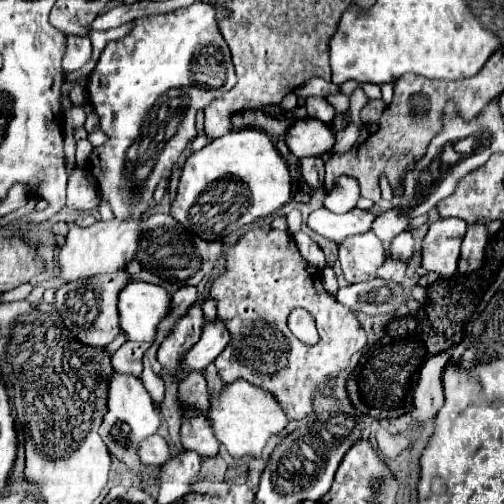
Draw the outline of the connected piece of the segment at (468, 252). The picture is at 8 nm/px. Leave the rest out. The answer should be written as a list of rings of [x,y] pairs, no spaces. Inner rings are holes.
[[[483,224],[469,226],[463,246],[461,246],[461,260],[459,260],[459,270],[457,270],[459,276],[473,274],[481,268],[485,244],[487,244],[487,226]]]

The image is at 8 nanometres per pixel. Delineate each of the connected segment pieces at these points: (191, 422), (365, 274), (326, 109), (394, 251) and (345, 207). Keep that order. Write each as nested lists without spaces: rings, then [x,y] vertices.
[[[185,408],[181,422],[181,444],[185,450],[195,450],[201,456],[215,456],[219,452],[219,440],[213,434],[213,424],[207,414]]]
[[[373,232],[347,238],[347,242],[339,244],[339,262],[349,284],[375,280],[377,270],[385,262],[385,256],[387,252],[383,242]]]
[[[321,96],[307,98],[305,108],[307,108],[309,116],[315,116],[319,120],[325,120],[327,124],[332,124],[333,118],[335,118],[335,108],[333,108],[333,104],[327,98],[321,98]]]
[[[411,230],[401,232],[401,234],[391,242],[391,248],[389,248],[391,258],[395,258],[395,260],[409,260],[409,258],[413,256],[413,242],[415,242],[415,236],[413,236]]]
[[[341,176],[335,182],[335,188],[325,196],[323,204],[325,204],[325,208],[333,210],[335,214],[345,214],[345,212],[353,210],[359,200],[361,200],[361,194],[359,194],[357,180],[349,178],[349,176]]]

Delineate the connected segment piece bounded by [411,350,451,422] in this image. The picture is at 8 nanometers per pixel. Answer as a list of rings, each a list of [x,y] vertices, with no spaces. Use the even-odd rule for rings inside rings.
[[[443,350],[431,356],[419,376],[419,384],[413,392],[413,412],[411,416],[419,422],[433,418],[443,406],[443,372],[447,362],[451,360],[451,350]]]

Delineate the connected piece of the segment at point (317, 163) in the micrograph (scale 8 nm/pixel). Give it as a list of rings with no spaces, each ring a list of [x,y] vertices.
[[[303,158],[301,160],[303,178],[313,188],[319,190],[323,186],[323,174],[325,174],[325,162],[323,158]]]

